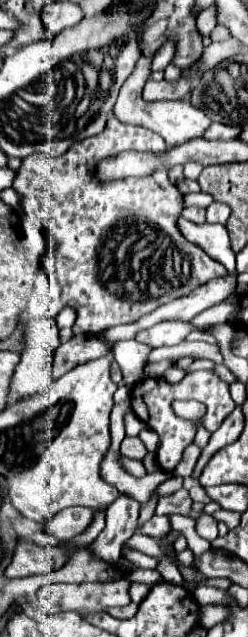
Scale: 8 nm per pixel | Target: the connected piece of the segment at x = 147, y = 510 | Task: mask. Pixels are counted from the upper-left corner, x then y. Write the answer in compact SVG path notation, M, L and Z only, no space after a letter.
M152 492L152 494L150 494L150 500L148 500L148 502L144 502L144 504L140 506L140 520L138 520L138 524L140 524L140 526L142 526L146 520L150 520L150 518L154 516L156 504L158 504L158 494L156 494L156 492Z

